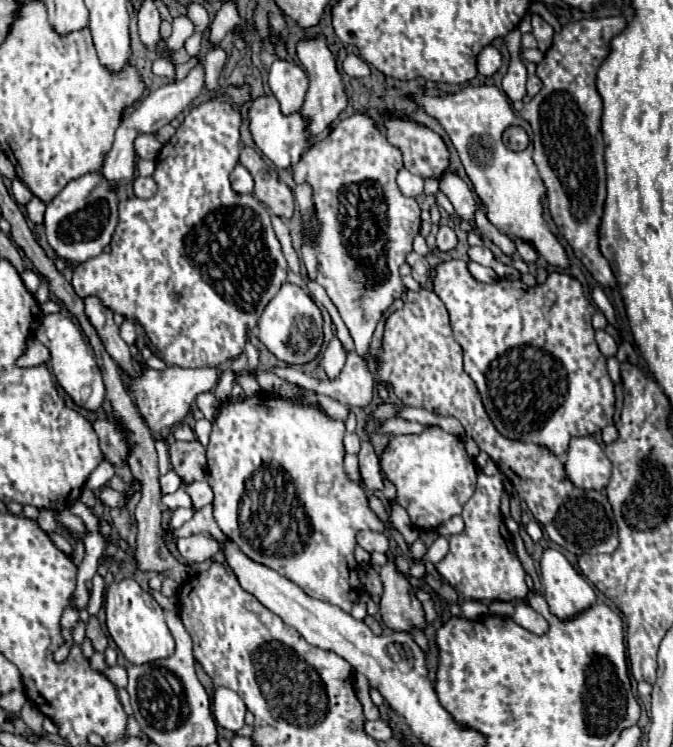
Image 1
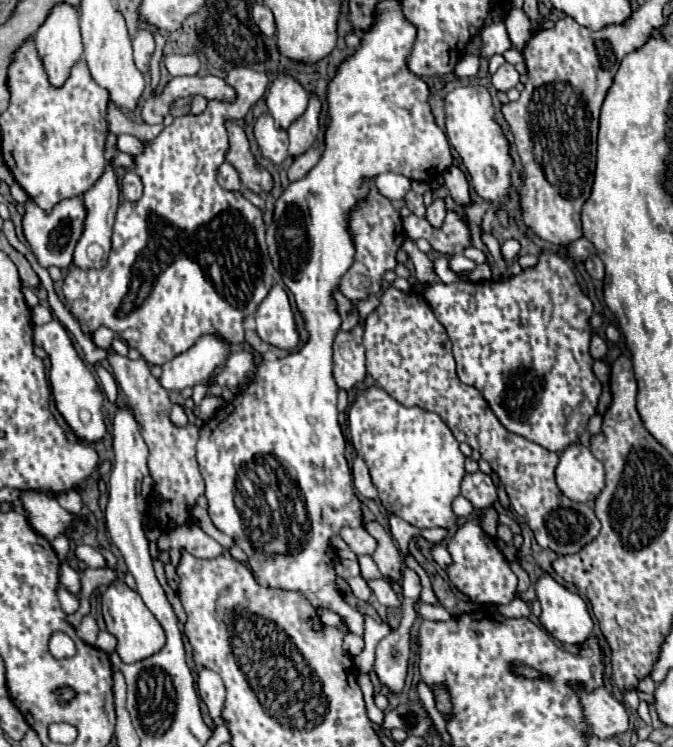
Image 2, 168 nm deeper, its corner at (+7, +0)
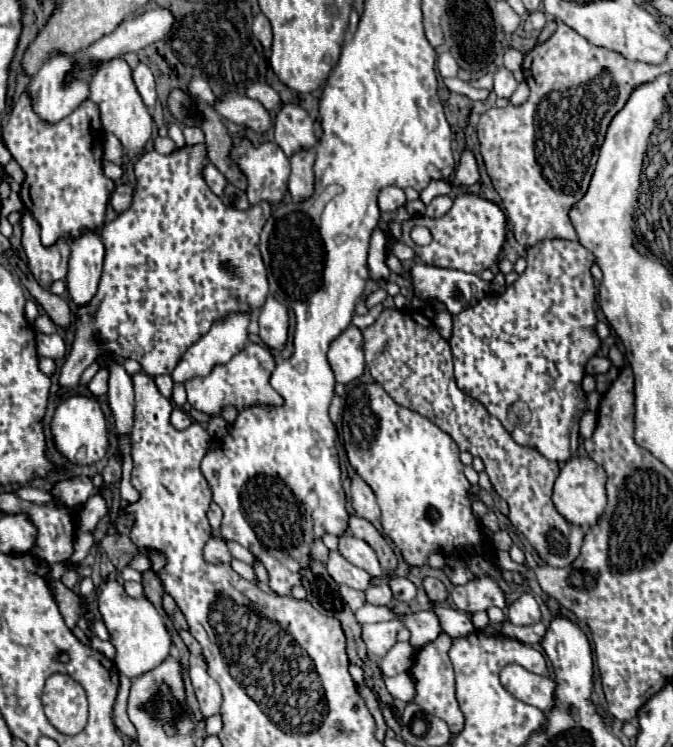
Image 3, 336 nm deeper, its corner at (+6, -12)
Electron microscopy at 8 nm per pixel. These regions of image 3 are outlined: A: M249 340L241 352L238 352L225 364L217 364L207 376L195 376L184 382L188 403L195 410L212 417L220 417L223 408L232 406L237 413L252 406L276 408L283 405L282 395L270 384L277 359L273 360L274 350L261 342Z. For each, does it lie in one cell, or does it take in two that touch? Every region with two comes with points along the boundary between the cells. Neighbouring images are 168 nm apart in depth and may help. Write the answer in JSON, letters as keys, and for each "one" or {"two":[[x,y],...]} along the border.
{"A":"one"}

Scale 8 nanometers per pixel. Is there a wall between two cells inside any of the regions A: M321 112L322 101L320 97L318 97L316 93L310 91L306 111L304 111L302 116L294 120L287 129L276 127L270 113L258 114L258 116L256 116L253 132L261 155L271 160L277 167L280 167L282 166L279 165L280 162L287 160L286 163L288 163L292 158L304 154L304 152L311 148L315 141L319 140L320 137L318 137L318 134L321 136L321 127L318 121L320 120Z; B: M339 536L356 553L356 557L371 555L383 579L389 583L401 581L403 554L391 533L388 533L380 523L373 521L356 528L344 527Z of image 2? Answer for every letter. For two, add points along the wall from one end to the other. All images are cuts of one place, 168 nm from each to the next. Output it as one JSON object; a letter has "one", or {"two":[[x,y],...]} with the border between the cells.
{"A":{"two":[[287,129],[288,152],[291,158]]},"B":{"two":[[365,525],[367,533],[376,543],[375,549],[370,554]]}}

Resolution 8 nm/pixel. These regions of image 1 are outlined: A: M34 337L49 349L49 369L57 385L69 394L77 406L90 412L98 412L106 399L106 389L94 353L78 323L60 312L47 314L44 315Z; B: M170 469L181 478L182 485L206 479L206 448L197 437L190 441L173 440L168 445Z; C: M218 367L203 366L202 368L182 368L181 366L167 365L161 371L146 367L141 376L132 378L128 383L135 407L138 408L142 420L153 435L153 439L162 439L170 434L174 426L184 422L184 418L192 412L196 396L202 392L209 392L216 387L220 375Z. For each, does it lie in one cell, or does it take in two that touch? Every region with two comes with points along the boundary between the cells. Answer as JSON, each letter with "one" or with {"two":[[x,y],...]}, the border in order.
{"A":"one","B":"one","C":"one"}

